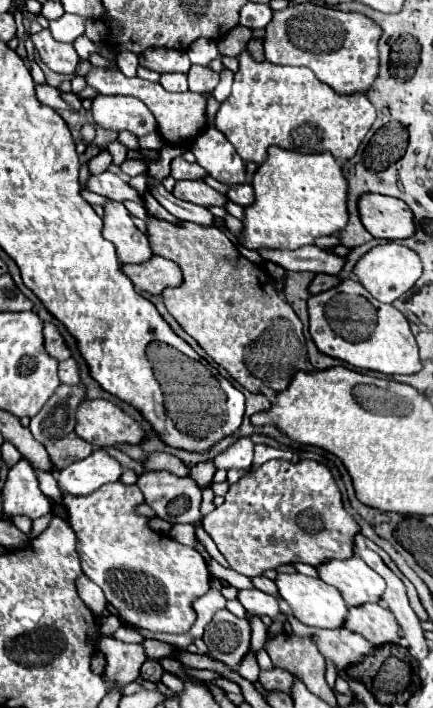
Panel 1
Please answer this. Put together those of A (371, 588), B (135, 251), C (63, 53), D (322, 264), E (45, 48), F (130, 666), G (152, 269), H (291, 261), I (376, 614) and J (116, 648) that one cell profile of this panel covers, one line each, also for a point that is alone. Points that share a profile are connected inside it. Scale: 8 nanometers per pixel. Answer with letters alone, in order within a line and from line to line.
A
B
C E
D H
F J
G
I

